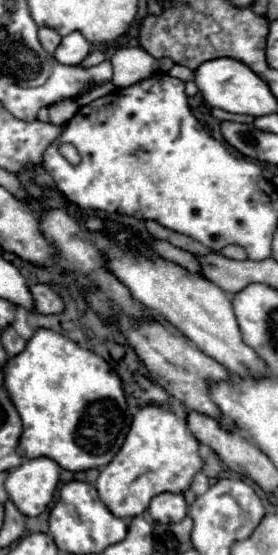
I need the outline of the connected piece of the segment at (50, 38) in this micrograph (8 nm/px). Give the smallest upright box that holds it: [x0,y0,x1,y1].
[39,26,61,54]

